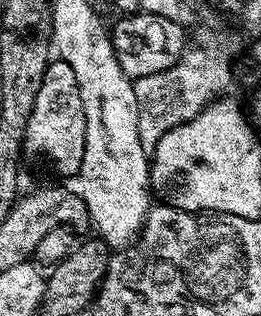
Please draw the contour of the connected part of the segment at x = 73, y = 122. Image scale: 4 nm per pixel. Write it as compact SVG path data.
M50 59L47 70L43 74L43 82L39 85L39 94L35 94L35 104L31 106L31 116L27 118L23 152L33 160L46 160L61 176L76 177L83 166L83 150L85 149L85 119L83 118L83 98L79 98L79 82L67 62Z

